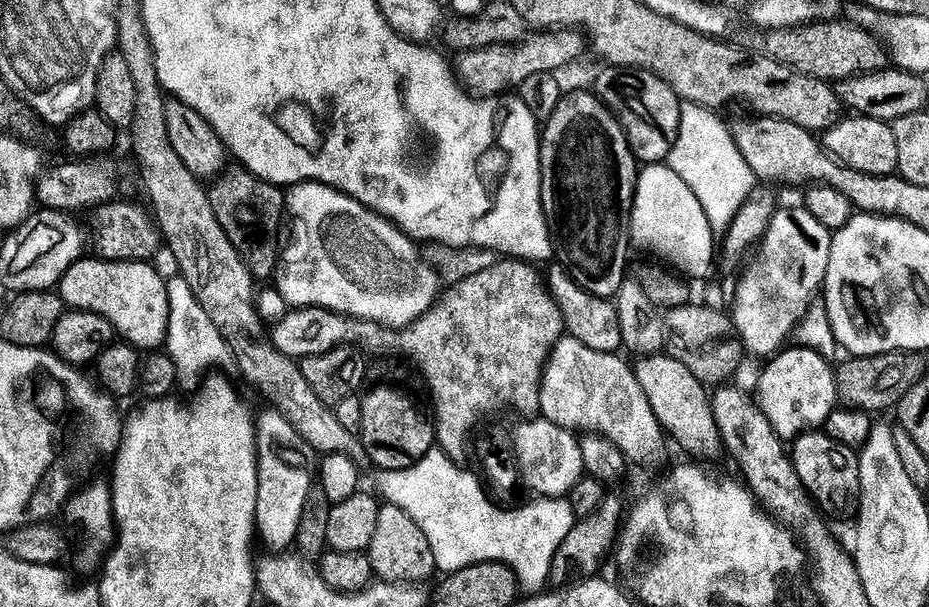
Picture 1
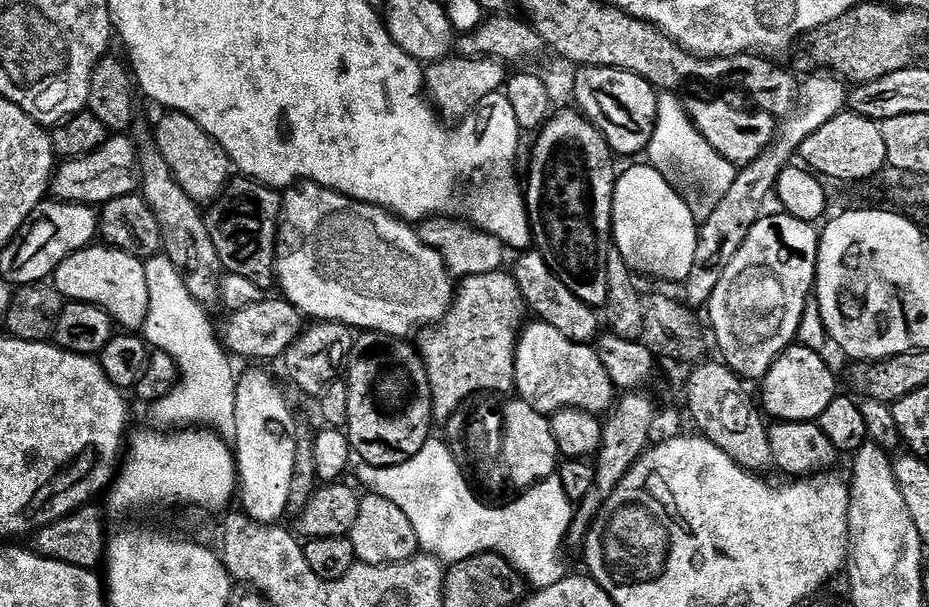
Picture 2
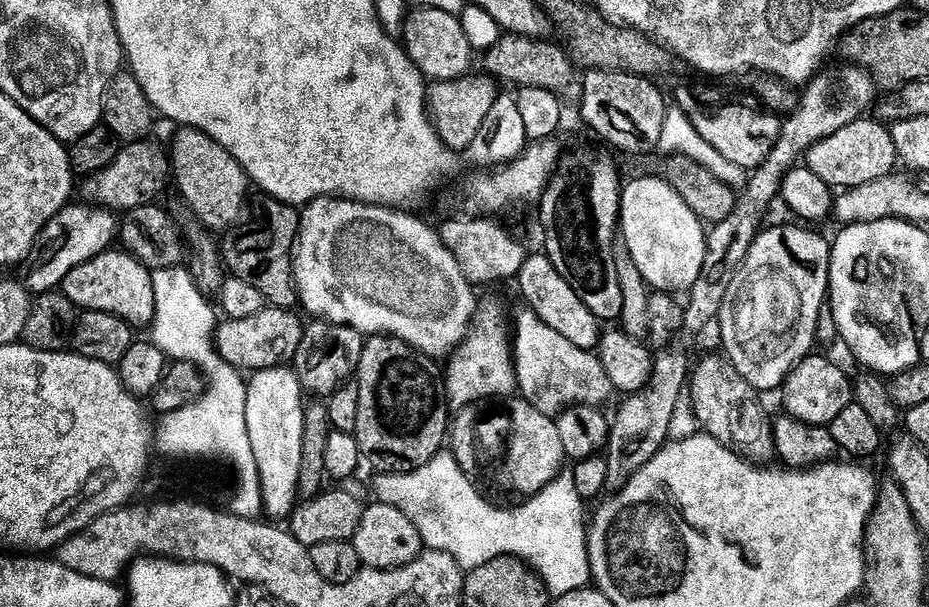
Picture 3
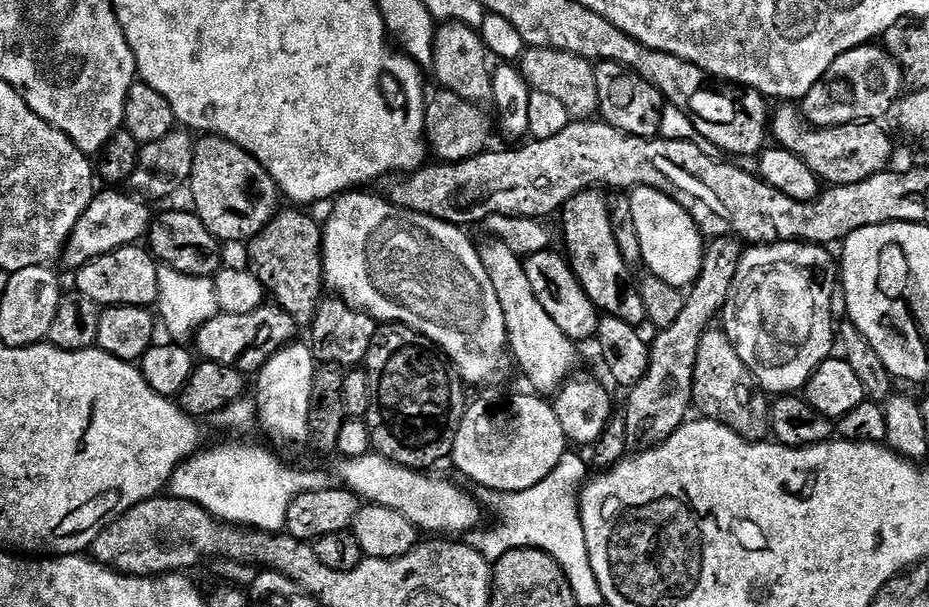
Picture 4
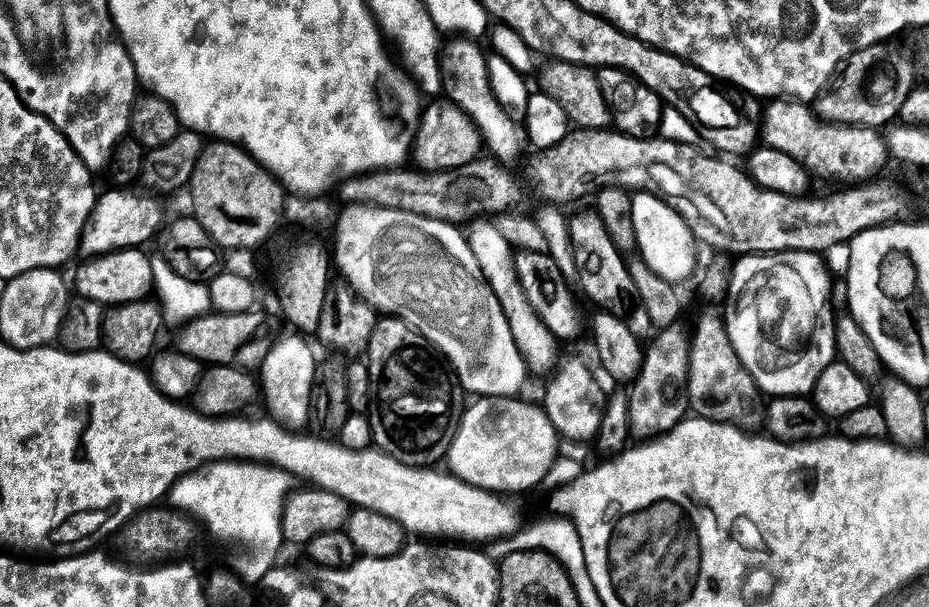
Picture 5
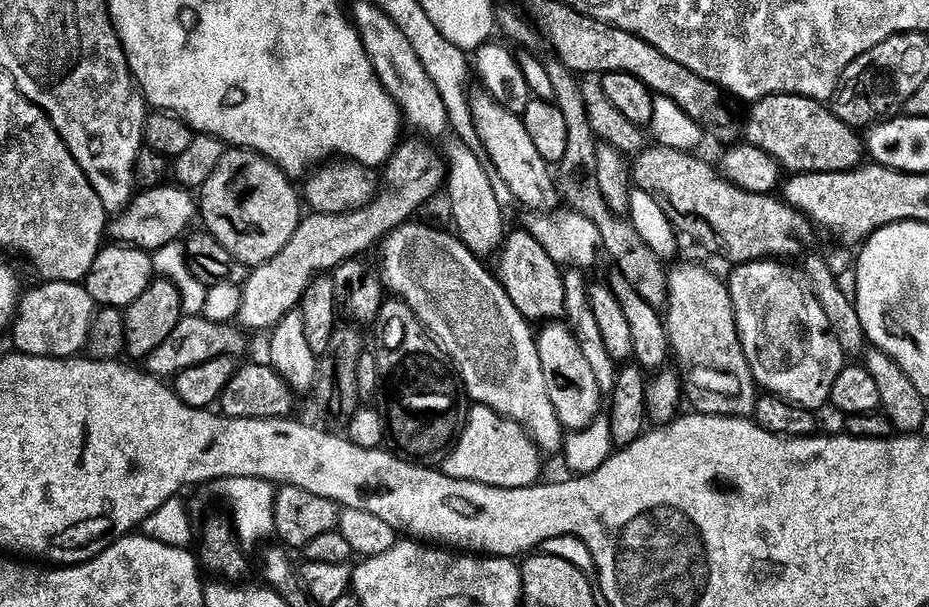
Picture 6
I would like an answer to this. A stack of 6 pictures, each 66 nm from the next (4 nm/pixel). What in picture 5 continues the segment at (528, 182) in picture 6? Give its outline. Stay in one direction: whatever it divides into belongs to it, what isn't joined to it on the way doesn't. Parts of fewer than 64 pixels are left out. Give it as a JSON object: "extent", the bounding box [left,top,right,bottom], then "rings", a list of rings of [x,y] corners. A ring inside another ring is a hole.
{"extent":[443,38,524,166],"rings":[[[468,38],[455,39],[443,57],[445,65],[444,87],[447,99],[476,124],[481,139],[489,152],[500,164],[511,166],[520,158],[524,136],[519,123],[503,109],[491,87],[488,58],[475,41]]]}

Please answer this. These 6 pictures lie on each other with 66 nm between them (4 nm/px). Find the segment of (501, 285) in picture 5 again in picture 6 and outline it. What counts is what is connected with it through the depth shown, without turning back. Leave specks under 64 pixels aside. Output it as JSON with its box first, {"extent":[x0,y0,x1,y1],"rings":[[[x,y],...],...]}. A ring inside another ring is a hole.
{"extent":[446,142,506,257],"rings":[[[452,142],[446,156],[446,193],[452,203],[452,220],[456,223],[459,243],[464,244],[477,257],[488,256],[503,245],[506,235],[504,228],[505,209],[498,202],[490,178],[486,178],[486,170],[482,170],[482,162],[466,150],[459,142]],[[460,231],[460,232],[459,232]]]}

